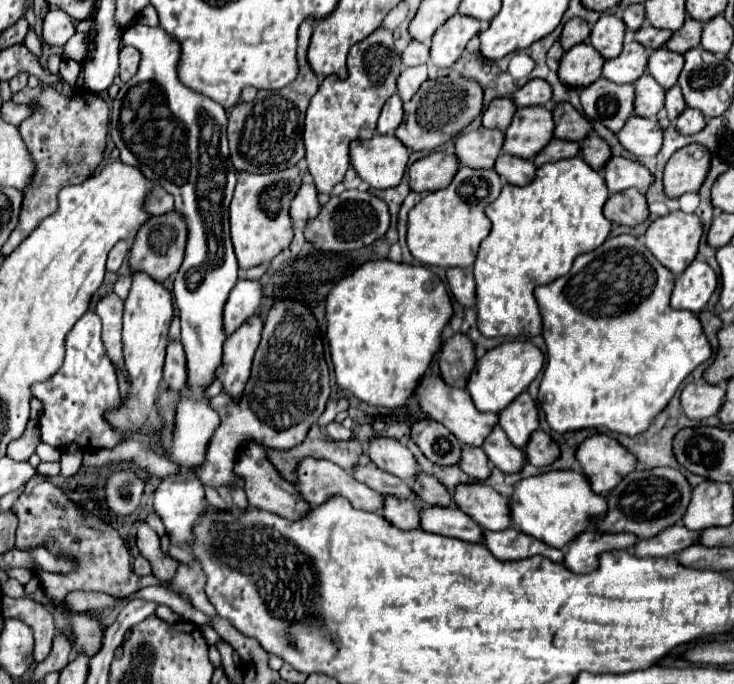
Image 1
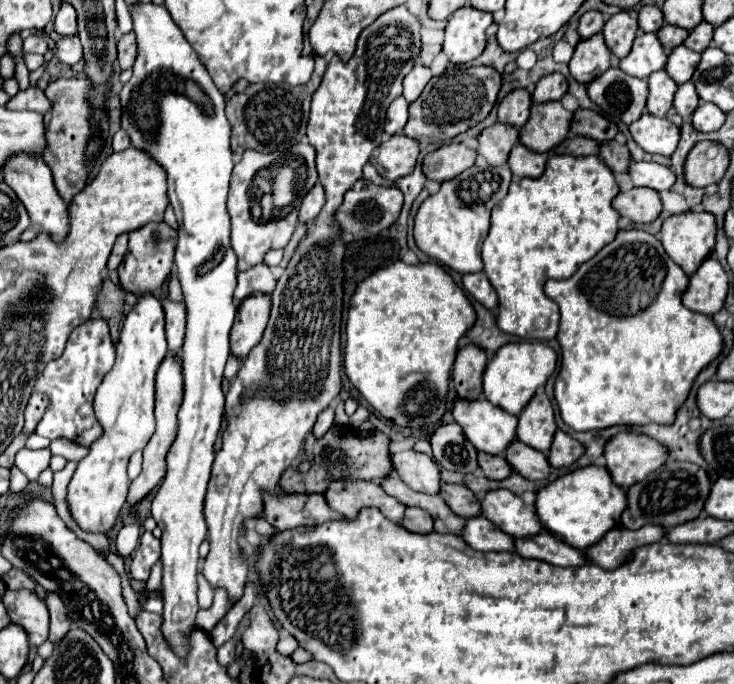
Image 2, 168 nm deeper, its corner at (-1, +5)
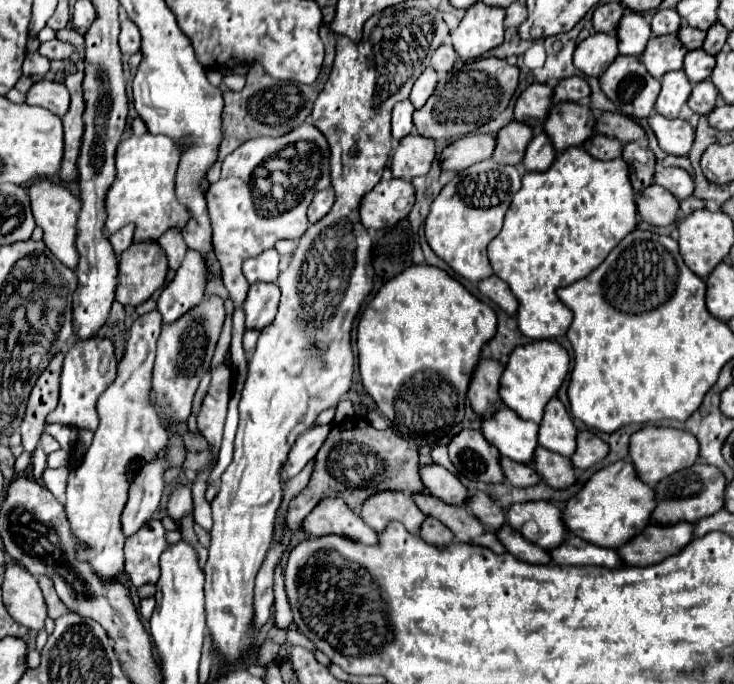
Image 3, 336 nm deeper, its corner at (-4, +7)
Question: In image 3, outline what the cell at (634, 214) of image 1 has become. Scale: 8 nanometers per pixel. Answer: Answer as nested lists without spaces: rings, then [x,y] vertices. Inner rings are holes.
[[[651,184],[637,194],[637,214],[651,226],[669,226],[679,212],[679,200],[663,186]]]

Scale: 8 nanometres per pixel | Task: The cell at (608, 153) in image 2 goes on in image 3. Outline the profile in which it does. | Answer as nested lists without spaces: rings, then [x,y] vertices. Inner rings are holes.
[[[629,142],[629,144],[623,146],[621,158],[629,166],[629,178],[631,178],[631,184],[637,192],[641,192],[645,186],[651,184],[655,156],[649,148],[643,148],[637,142]]]

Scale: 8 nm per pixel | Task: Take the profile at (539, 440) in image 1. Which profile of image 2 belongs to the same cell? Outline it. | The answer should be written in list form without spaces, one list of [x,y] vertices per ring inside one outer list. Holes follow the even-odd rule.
[[[558,430],[552,442],[552,448],[548,452],[548,462],[554,468],[564,468],[564,466],[572,466],[574,462],[578,462],[578,458],[584,454],[584,444],[580,444],[578,440],[574,440],[572,436],[568,436],[566,432]]]

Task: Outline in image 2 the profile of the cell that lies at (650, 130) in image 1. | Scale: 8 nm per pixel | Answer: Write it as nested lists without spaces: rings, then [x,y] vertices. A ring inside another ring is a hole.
[[[648,112],[630,124],[630,134],[640,148],[662,156],[672,156],[680,140],[678,126],[674,126],[668,118],[656,118]]]

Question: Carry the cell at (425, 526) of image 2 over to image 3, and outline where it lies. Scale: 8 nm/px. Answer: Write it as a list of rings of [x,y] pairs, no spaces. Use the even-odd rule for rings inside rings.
[[[427,516],[425,522],[421,524],[419,536],[425,538],[425,542],[431,542],[431,544],[437,544],[437,546],[445,546],[445,544],[453,542],[451,530],[443,522],[439,522],[437,518],[431,518],[431,516]]]

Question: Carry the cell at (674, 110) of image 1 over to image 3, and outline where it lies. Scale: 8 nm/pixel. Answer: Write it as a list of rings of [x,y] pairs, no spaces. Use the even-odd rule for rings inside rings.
[[[703,80],[693,86],[693,92],[687,100],[687,106],[695,114],[709,114],[709,110],[713,110],[715,104],[717,104],[717,92],[713,90],[713,84],[709,80]]]

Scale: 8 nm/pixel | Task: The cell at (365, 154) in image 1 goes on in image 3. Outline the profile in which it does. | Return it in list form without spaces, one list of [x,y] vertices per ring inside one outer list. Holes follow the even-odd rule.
[[[409,134],[399,140],[399,146],[391,158],[391,172],[395,178],[413,180],[429,172],[429,166],[435,158],[435,144],[429,138],[419,134]]]

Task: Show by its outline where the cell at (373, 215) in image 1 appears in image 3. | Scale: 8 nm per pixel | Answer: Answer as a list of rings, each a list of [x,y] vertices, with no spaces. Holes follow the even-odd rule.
[[[381,180],[361,200],[361,222],[369,228],[387,228],[405,218],[415,204],[413,184],[407,180]]]

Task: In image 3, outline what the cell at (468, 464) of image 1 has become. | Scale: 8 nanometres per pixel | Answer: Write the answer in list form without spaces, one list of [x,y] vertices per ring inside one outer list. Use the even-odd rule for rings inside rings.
[[[501,456],[499,460],[501,460],[501,468],[503,468],[503,474],[505,474],[505,480],[511,486],[525,488],[525,486],[533,486],[533,484],[537,484],[541,480],[539,474],[533,472],[533,468],[529,464],[521,464],[521,462],[509,460],[505,456]]]

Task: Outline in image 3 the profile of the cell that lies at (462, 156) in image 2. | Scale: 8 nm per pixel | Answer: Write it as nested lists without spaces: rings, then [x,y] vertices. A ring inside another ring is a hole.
[[[475,134],[463,136],[457,142],[449,144],[441,154],[441,170],[447,172],[461,172],[481,160],[491,158],[493,154],[493,136],[491,134]]]

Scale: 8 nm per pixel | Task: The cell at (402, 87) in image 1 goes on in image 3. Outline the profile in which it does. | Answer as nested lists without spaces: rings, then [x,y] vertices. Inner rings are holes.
[[[425,68],[423,74],[421,74],[421,76],[417,78],[417,82],[413,84],[413,90],[411,90],[411,96],[409,96],[409,100],[413,102],[415,108],[421,108],[421,106],[427,102],[427,98],[433,94],[435,84],[437,84],[437,74],[435,74],[435,70],[433,70],[433,68]]]

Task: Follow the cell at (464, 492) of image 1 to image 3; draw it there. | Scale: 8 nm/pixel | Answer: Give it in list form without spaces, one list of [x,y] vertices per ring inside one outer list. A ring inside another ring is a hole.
[[[519,502],[505,510],[505,522],[521,530],[525,522],[535,522],[539,526],[537,546],[549,550],[549,546],[557,546],[561,538],[565,538],[565,526],[561,522],[561,510],[549,502]]]

